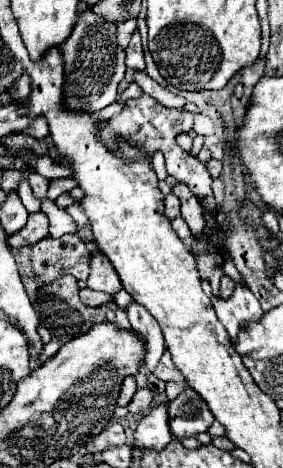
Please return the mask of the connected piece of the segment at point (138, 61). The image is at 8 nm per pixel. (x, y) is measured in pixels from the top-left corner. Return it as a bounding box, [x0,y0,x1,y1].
[126,32,146,70]

